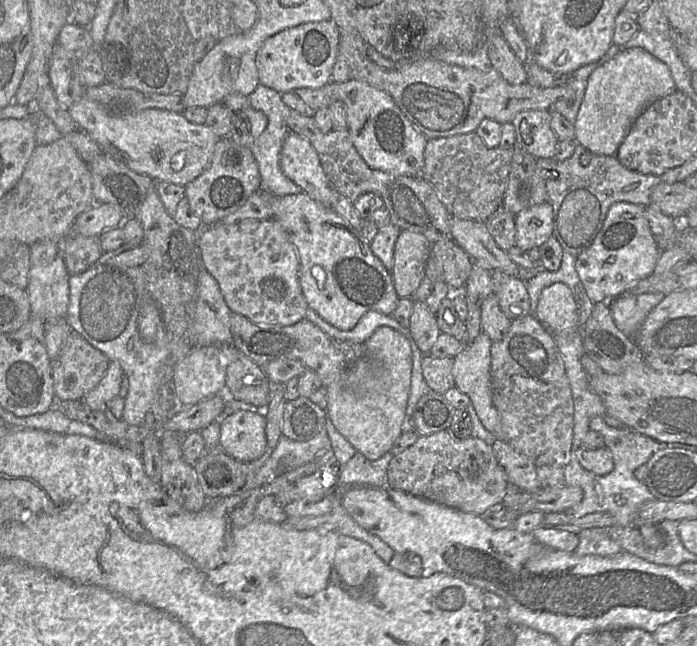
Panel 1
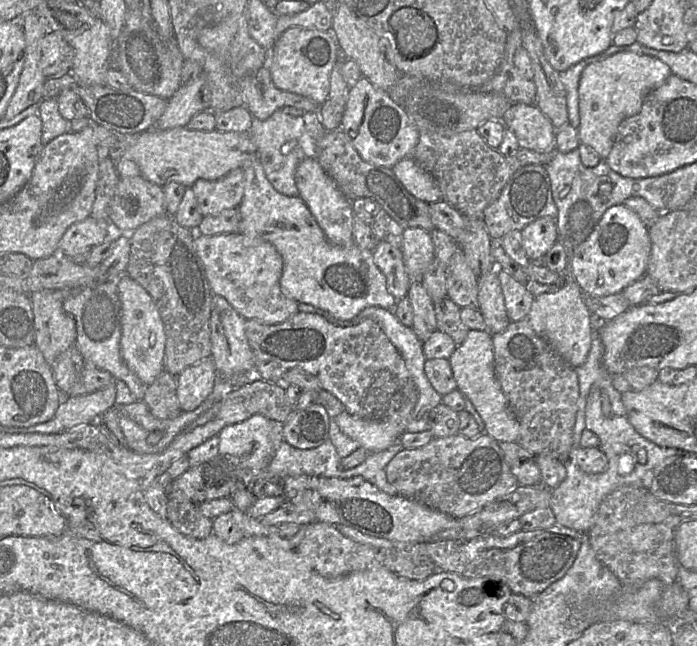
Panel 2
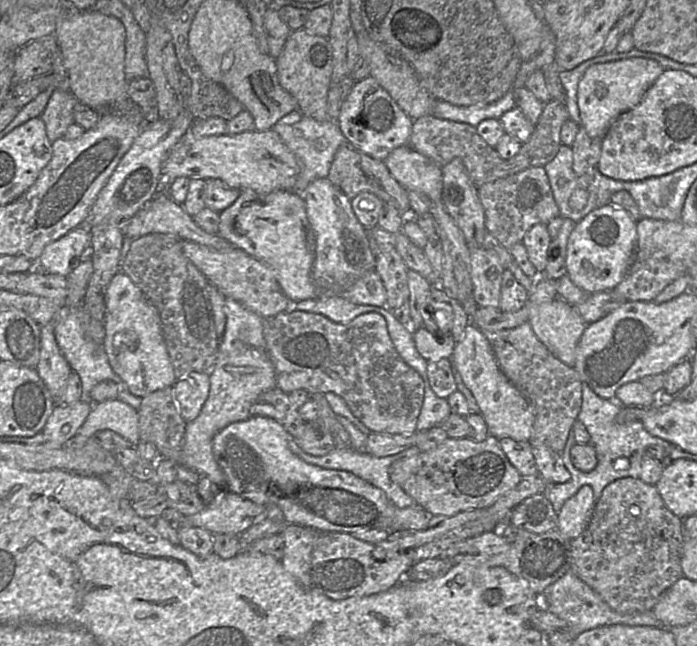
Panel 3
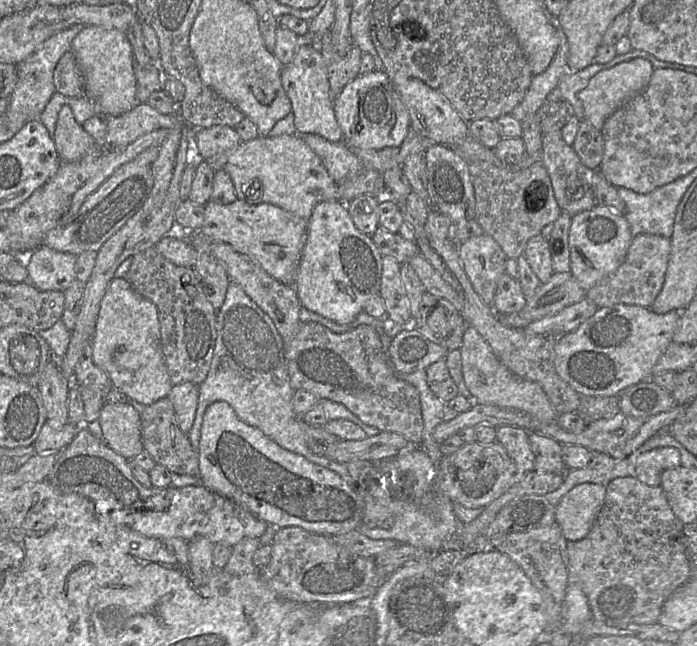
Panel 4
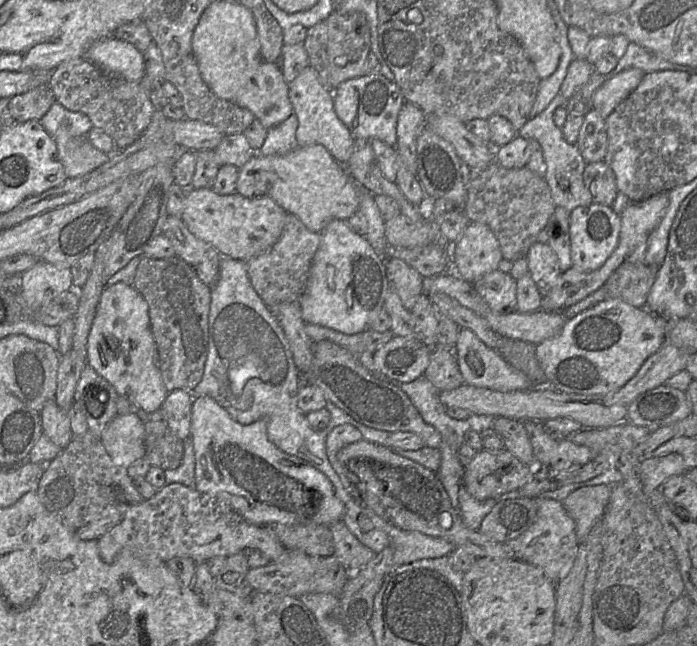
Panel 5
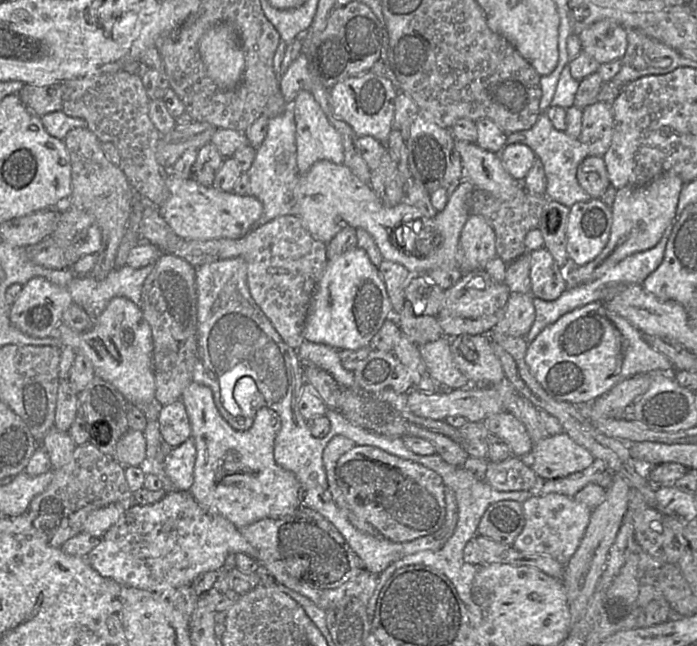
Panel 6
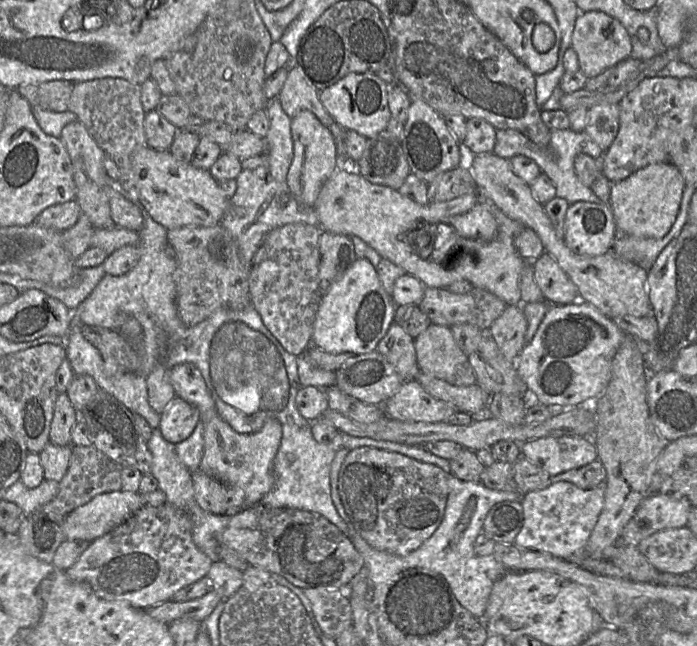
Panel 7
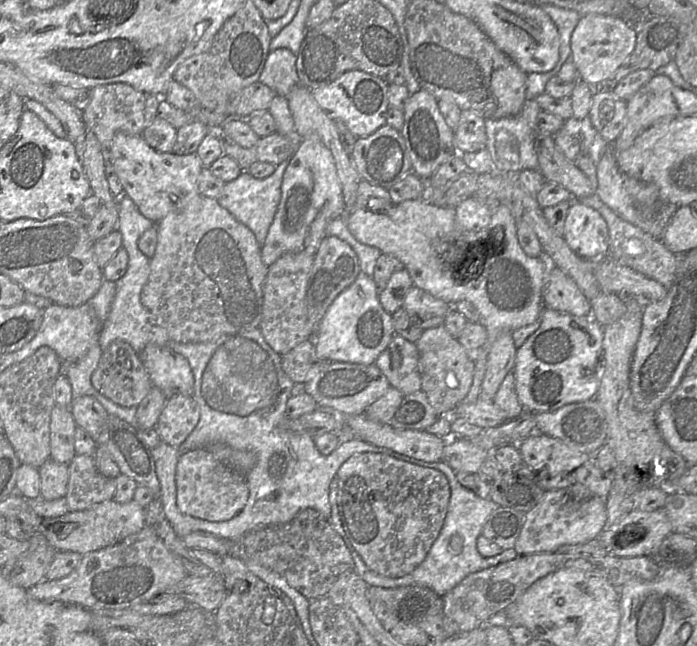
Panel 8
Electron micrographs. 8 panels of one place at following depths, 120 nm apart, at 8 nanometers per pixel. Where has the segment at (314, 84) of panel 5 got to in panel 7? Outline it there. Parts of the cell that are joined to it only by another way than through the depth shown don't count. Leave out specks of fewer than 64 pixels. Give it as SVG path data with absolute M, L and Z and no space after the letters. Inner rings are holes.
M309 110L300 111L291 122L293 160L287 173L292 195L304 206L314 207L323 184L339 169L334 137Z

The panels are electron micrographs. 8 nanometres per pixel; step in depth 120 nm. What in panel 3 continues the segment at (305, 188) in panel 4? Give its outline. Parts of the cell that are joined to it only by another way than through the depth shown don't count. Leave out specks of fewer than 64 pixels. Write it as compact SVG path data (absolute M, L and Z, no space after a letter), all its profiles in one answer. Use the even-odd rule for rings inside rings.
M189 130L172 147L162 166L162 184L177 177L222 180L231 188L252 189L258 194L274 190L294 191L299 165L292 151L274 130L246 131L196 138Z

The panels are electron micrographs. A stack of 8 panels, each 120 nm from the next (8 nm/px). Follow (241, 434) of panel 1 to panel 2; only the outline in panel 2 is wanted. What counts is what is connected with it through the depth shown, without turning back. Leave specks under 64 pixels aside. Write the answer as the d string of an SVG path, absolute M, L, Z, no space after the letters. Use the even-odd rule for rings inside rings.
M254 414L242 422L225 426L219 433L219 455L239 469L263 472L284 441L281 425L264 415Z

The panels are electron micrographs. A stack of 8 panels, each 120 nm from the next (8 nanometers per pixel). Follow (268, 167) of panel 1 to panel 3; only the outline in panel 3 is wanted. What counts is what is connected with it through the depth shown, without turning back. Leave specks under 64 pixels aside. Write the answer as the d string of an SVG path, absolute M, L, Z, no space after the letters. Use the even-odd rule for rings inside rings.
M303 116L300 121L292 125L276 123L271 129L279 134L297 159L299 173L296 177L293 192L300 195L315 179L328 178L335 153L341 145L348 142L335 121L317 121L308 116Z

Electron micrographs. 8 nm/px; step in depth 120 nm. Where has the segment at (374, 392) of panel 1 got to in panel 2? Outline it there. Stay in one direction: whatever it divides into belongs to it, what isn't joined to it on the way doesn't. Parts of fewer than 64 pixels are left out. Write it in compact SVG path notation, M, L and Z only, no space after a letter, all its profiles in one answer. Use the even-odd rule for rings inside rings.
M347 411L335 417L340 430L359 443L369 453L386 450L401 437L400 417L394 414L383 420L364 419L353 416Z

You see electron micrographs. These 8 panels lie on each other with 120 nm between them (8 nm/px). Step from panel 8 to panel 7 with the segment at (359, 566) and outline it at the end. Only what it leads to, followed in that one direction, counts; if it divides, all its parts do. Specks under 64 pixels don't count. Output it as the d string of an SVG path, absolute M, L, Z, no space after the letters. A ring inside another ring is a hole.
M379 440L379 443L374 448L396 452L441 468L446 472L448 495L444 517L439 527L417 549L404 556L371 547L357 533L351 523L346 524L348 538L362 556L364 566L368 569L368 579L370 580L371 588L392 580L407 569L416 567L427 568L442 575L448 582L458 602L474 617L481 620L486 611L494 582L507 571L493 554L487 556L476 555L474 552L475 539L483 530L483 523L490 508L500 502L521 502L524 494L488 489L479 481L460 480L451 473L449 460L431 454L423 446L410 446Z

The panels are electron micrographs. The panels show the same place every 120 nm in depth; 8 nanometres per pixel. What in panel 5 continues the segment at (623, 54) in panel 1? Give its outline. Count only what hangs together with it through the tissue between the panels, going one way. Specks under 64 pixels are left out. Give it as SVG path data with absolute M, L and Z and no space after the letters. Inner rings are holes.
M639 68L625 69L605 82L594 94L592 108L604 119L633 91L646 73Z

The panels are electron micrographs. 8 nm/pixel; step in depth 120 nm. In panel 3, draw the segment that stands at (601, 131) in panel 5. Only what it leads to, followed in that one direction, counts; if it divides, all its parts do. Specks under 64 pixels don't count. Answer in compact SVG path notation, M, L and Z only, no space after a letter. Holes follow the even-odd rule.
M582 126L571 146L573 152L573 171L585 174L597 166L601 154L601 139L592 139Z

